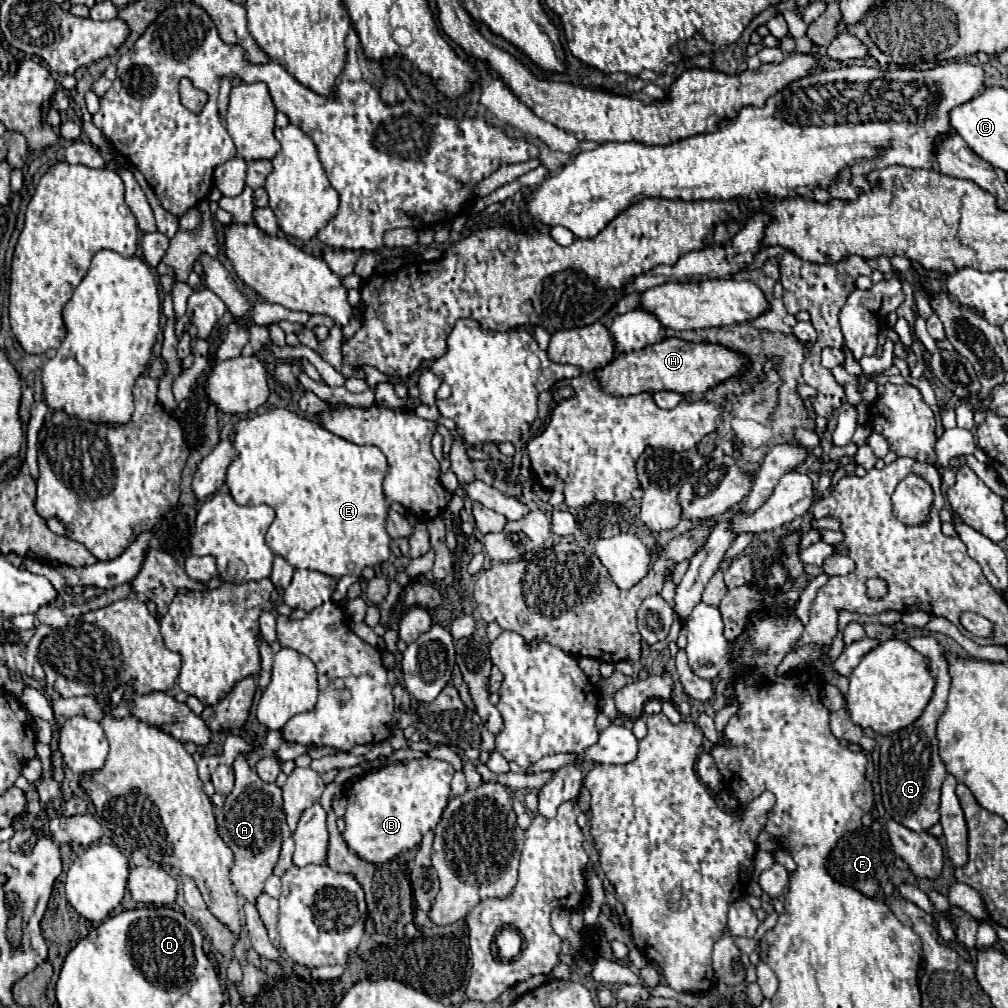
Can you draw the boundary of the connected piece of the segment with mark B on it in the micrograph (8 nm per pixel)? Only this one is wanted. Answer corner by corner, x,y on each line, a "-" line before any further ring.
422,758
406,764
390,764
356,778
346,792
344,842
358,858
370,864
386,864
400,852
412,850
420,844
422,836
438,824
450,798
452,776
452,764

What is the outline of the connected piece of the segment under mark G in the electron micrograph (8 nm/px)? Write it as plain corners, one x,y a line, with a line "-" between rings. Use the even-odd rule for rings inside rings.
916,636
906,642
930,660
932,670
936,672
936,688
930,704
926,706
926,710
916,722
882,740
880,786
882,786
882,804
886,808
886,814
890,814
892,820
900,822
910,830
922,832
922,830
930,830
940,820
940,788
948,772
938,754
936,722
946,710
946,698
948,698
952,678
948,674
948,660
944,658
944,648
938,644
934,636

